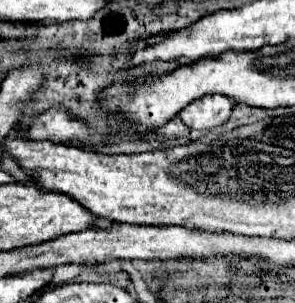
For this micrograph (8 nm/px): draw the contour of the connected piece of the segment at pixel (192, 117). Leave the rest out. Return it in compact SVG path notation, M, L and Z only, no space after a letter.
M211 94L191 102L187 108L179 112L179 118L185 126L193 130L211 130L225 124L231 116L233 102L227 96Z

